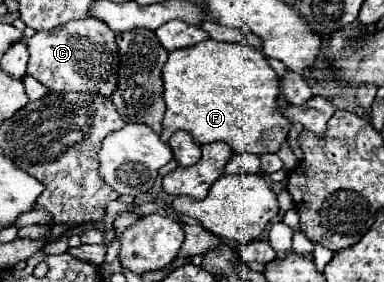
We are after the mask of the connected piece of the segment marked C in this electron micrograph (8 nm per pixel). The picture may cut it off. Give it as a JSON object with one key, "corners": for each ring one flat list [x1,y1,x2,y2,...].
{"corners":[[96,17,72,19,50,31,36,31,34,37,28,39,28,53,28,73,50,91,92,91,110,97,116,87,118,47,112,29]]}

